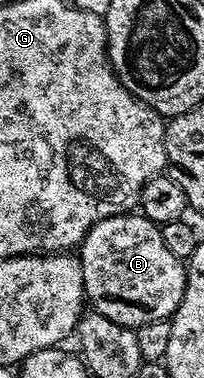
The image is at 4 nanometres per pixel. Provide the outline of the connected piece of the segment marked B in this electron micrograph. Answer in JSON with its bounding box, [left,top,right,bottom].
[78,214,188,328]

